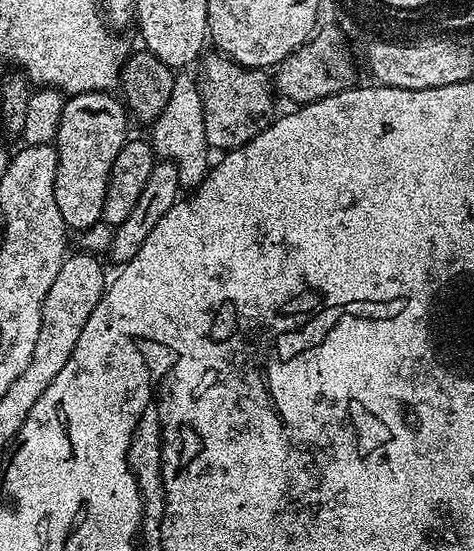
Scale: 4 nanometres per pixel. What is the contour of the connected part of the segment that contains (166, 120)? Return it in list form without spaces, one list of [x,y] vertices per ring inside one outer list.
[[[174,77],[171,88],[171,100],[161,109],[160,114],[152,119],[153,138],[151,149],[158,159],[174,162],[179,172],[182,187],[196,188],[211,169],[211,162],[205,159],[205,125],[203,124],[203,104],[198,83],[189,78]]]

